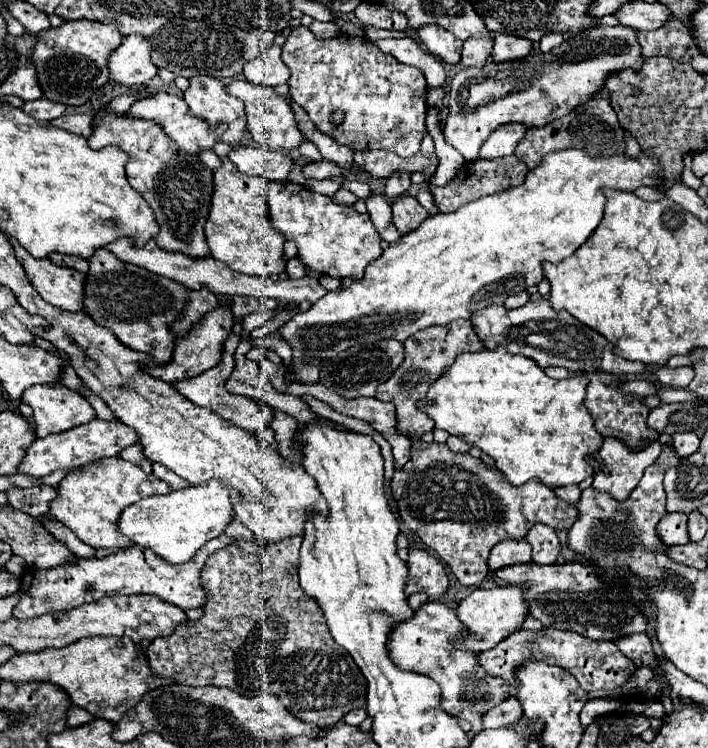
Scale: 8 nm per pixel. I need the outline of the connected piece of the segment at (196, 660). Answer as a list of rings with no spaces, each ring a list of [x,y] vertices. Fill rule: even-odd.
[[[292,535],[290,539],[284,539],[280,543],[274,543],[274,545],[268,545],[262,553],[258,555],[250,555],[250,553],[244,553],[242,549],[238,549],[236,545],[228,545],[220,551],[216,551],[214,555],[208,557],[204,569],[202,569],[202,589],[206,591],[206,607],[204,607],[204,615],[196,621],[184,621],[180,623],[172,635],[168,637],[158,637],[154,639],[154,643],[150,643],[146,655],[148,655],[148,661],[150,661],[150,669],[154,671],[154,675],[158,677],[168,677],[168,679],[174,679],[176,683],[182,683],[182,685],[218,685],[218,687],[228,687],[244,697],[258,697],[260,693],[272,693],[272,695],[278,695],[282,697],[282,705],[298,719],[306,721],[306,723],[314,723],[318,727],[330,727],[330,725],[336,725],[338,721],[342,721],[342,717],[352,711],[352,709],[362,709],[366,707],[366,679],[362,675],[362,671],[358,669],[358,665],[354,663],[354,659],[350,657],[350,653],[340,647],[332,635],[330,635],[330,629],[328,629],[328,623],[326,623],[326,617],[318,605],[316,599],[312,599],[310,595],[306,595],[300,585],[298,585],[298,549],[300,549],[300,543],[302,543],[302,535]]]

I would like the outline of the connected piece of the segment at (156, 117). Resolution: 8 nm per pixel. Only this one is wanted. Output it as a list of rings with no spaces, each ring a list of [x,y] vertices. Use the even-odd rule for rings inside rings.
[[[156,93],[152,97],[144,97],[144,99],[138,99],[132,103],[132,107],[124,113],[126,117],[136,117],[136,119],[148,119],[148,121],[154,121],[158,123],[168,139],[172,139],[178,147],[178,151],[182,153],[188,153],[188,155],[198,155],[200,151],[204,149],[212,149],[212,145],[216,141],[220,141],[220,135],[226,127],[218,127],[216,131],[212,131],[202,119],[190,115],[188,107],[186,107],[186,101],[178,95],[172,95],[172,93]]]

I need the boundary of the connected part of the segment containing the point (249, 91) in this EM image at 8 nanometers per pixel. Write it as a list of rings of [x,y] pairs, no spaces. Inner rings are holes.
[[[234,79],[226,85],[226,91],[230,95],[238,97],[246,105],[246,115],[248,115],[248,121],[250,121],[250,135],[260,145],[270,147],[270,149],[294,149],[306,139],[296,125],[290,103],[284,97],[276,95],[270,87],[262,87],[262,85],[252,87],[252,83],[248,83],[246,79]]]

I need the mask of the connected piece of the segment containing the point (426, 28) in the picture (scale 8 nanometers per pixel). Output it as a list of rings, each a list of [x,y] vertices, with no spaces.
[[[422,25],[416,29],[418,39],[422,45],[436,55],[438,59],[456,65],[460,61],[460,51],[462,51],[462,41],[458,41],[450,31],[438,25]]]

